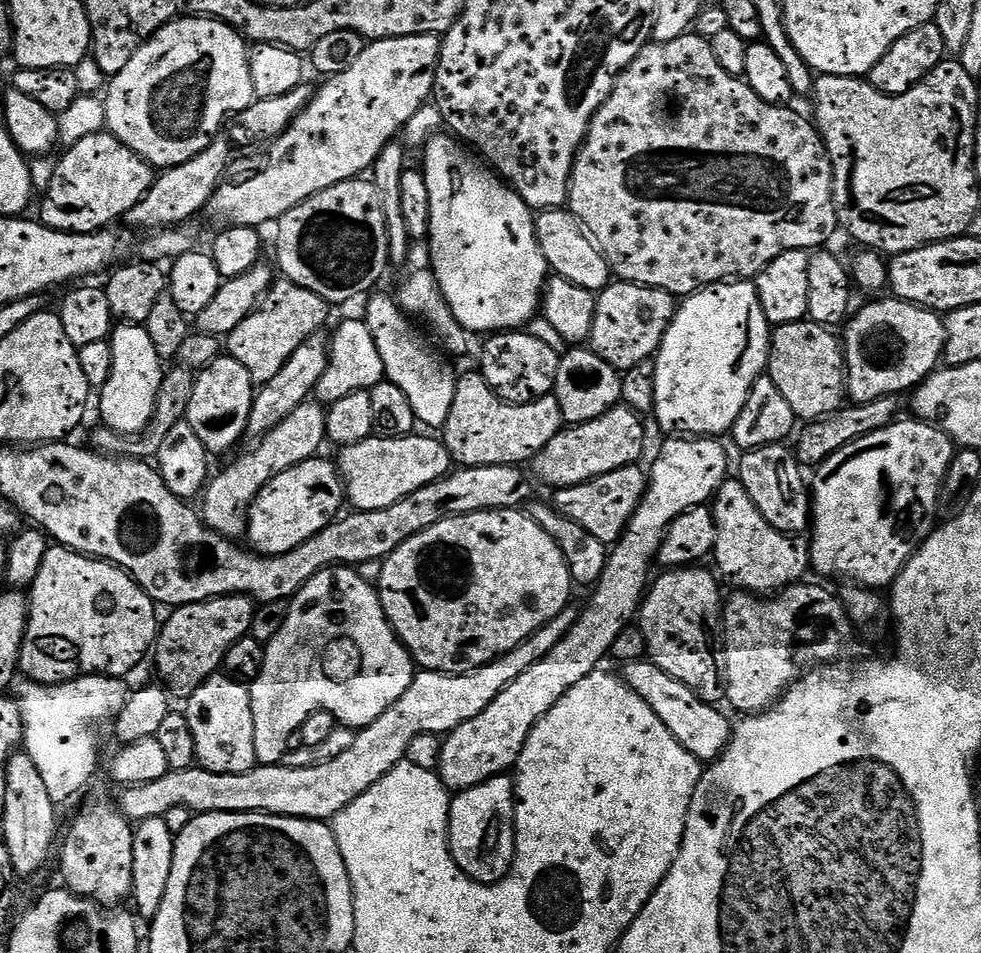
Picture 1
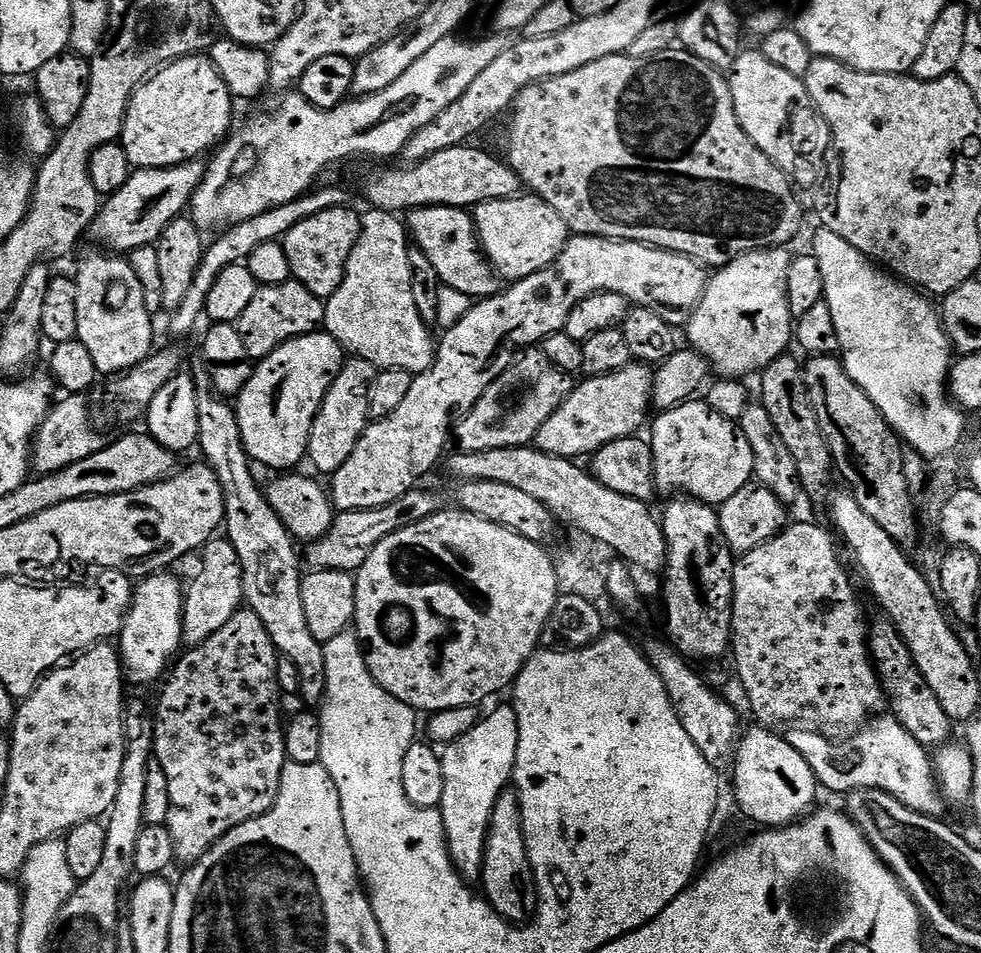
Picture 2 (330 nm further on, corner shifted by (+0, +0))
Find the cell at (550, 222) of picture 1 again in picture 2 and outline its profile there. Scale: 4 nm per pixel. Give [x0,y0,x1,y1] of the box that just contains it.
[474,194,570,282]

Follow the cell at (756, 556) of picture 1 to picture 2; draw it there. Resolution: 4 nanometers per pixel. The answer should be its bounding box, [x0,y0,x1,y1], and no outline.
[730,522,886,738]

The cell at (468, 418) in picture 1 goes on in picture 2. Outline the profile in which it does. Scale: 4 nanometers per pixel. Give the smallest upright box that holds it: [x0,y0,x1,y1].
[454,346,573,452]

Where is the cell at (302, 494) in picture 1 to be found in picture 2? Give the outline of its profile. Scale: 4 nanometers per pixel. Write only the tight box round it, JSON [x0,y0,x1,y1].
[330,235,709,512]

